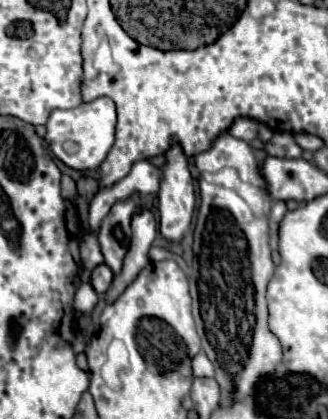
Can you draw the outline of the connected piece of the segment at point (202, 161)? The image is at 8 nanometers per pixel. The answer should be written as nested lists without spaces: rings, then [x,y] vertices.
[[[227,132],[219,134],[209,150],[195,156],[195,166],[199,172],[215,172],[229,166],[237,170],[243,182],[255,188],[265,188],[265,180],[259,174],[259,162],[255,160],[251,146]]]

